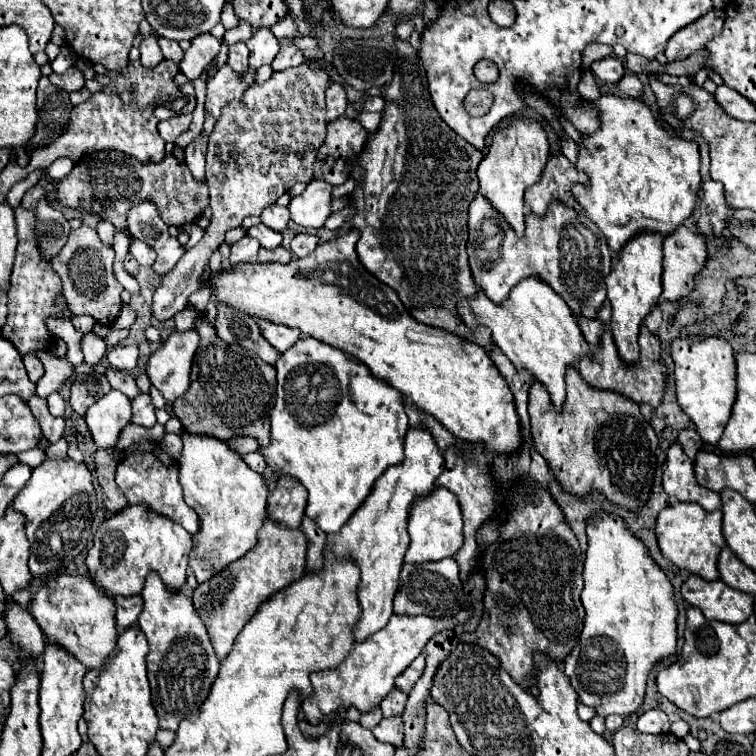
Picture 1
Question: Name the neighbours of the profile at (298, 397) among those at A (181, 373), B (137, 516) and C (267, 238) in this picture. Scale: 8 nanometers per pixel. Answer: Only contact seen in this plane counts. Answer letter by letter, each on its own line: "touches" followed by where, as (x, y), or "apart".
A: apart
B: apart
C: apart

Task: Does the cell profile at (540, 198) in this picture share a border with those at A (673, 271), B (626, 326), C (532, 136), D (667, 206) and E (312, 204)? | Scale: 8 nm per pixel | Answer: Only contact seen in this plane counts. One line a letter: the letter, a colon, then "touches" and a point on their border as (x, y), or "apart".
A: apart
B: apart
C: touches (535, 184)
D: touches (579, 183)
E: apart

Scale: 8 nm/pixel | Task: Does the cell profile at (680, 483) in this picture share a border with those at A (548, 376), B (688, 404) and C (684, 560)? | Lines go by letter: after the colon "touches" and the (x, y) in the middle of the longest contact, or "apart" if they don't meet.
A: apart
B: apart
C: touches (696, 503)

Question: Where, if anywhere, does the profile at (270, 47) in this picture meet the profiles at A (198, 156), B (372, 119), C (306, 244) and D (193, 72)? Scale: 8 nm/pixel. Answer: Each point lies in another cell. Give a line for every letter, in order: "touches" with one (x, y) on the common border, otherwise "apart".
A: apart
B: apart
C: apart
D: apart

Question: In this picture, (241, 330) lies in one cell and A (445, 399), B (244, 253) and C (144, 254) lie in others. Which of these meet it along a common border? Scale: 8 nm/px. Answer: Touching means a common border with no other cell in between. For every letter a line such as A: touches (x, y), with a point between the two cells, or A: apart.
A: touches (237, 308)
B: apart
C: apart

